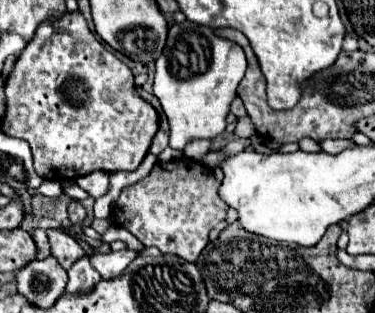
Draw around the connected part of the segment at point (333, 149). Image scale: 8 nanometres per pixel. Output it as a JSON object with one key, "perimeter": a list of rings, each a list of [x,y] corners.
{"perimeter":[[[325,139],[325,141],[321,141],[321,149],[325,151],[325,153],[341,153],[341,151],[345,151],[345,149],[349,149],[349,147],[353,147],[355,143],[351,141],[351,139]]]}

